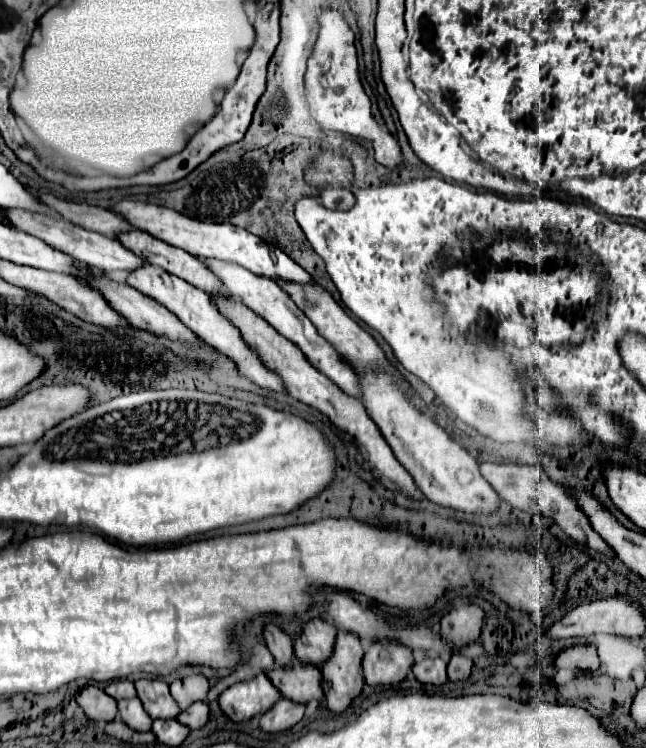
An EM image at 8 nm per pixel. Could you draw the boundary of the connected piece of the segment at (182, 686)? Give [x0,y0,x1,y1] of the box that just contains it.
[171,674,209,710]

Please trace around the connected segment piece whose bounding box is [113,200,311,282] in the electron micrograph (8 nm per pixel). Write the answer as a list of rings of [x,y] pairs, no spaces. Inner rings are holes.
[[[121,200],[113,206],[113,212],[121,214],[133,228],[151,234],[157,240],[163,240],[171,246],[183,248],[185,252],[193,254],[193,256],[203,256],[203,258],[217,258],[217,260],[231,260],[237,262],[241,266],[245,266],[247,270],[251,270],[253,274],[265,276],[265,278],[289,278],[291,282],[311,282],[309,274],[297,266],[297,262],[293,262],[285,252],[281,252],[277,246],[257,238],[255,234],[241,230],[233,224],[211,224],[211,222],[201,222],[195,218],[189,218],[181,212],[175,212],[171,208],[165,206],[157,206],[157,204],[145,204],[145,202],[133,202],[133,200]]]

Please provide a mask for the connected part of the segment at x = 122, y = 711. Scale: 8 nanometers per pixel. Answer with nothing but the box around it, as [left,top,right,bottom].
[119,698,151,732]

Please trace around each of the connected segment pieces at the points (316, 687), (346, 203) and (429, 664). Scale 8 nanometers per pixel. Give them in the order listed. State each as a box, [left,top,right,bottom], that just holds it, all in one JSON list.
[[269,664,325,704],[321,190,355,210],[413,658,447,686]]

